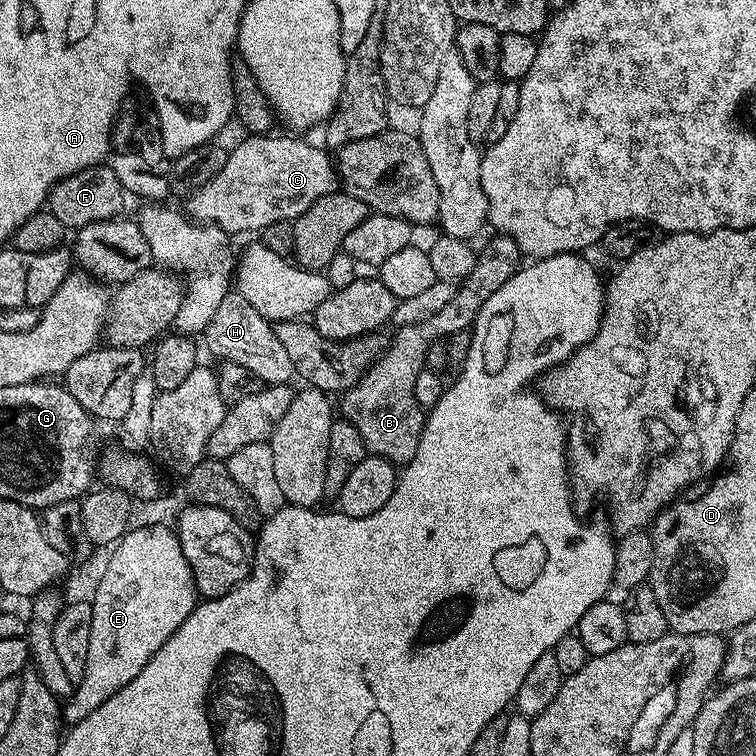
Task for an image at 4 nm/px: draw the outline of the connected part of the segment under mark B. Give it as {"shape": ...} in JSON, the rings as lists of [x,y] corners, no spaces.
{"shape":[[[492,234],[485,242],[484,249],[479,249],[474,270],[470,270],[468,277],[461,280],[453,291],[457,292],[433,316],[398,329],[396,337],[387,341],[384,353],[364,371],[362,379],[343,393],[343,419],[358,426],[358,434],[362,434],[362,442],[371,455],[381,456],[391,464],[403,466],[411,462],[414,454],[418,454],[426,412],[414,398],[414,382],[425,368],[427,348],[436,341],[452,336],[456,331],[471,329],[486,298],[490,298],[494,290],[499,290],[521,266],[522,253],[518,242],[503,234]]]}

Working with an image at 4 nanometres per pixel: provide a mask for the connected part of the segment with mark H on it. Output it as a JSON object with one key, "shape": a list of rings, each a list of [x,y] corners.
{"shape":[[[236,290],[229,291],[228,296],[222,298],[222,306],[214,310],[214,318],[210,318],[202,339],[214,355],[220,356],[221,361],[229,360],[238,362],[238,366],[246,366],[246,370],[250,370],[250,374],[254,374],[265,385],[288,384],[293,379],[290,354],[286,354],[282,342],[278,342],[275,327]]]}

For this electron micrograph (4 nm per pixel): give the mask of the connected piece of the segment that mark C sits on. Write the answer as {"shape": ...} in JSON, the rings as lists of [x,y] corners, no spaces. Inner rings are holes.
{"shape":[[[245,135],[245,140],[236,149],[233,147],[229,151],[226,166],[222,166],[222,170],[218,170],[218,174],[214,174],[214,178],[210,178],[206,186],[187,197],[187,215],[201,224],[217,224],[222,231],[229,234],[259,233],[274,222],[296,220],[307,208],[314,206],[318,198],[337,191],[336,166],[333,157],[323,147],[315,148],[314,145],[307,144],[304,140],[295,140],[292,136],[274,135]]]}

